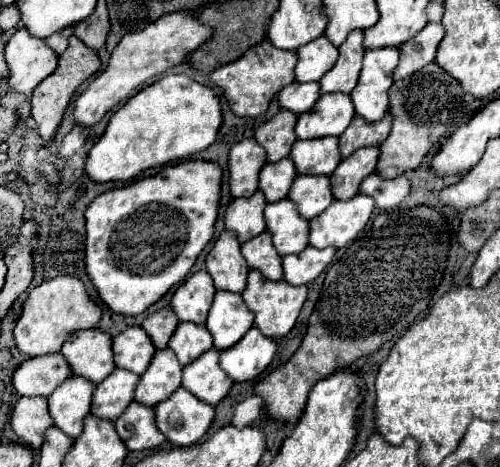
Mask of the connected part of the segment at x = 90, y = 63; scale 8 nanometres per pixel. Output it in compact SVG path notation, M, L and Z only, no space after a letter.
M75 35L69 39L69 47L65 49L65 53L59 57L59 65L55 69L55 73L51 73L45 81L41 81L41 85L37 85L37 89L33 91L33 97L31 97L31 117L37 121L37 127L39 127L39 135L45 139L45 141L53 141L59 125L61 125L61 119L71 103L71 97L73 93L77 91L77 87L89 79L93 73L97 73L101 69L101 61L99 61L99 55L89 49L81 39L77 39Z

